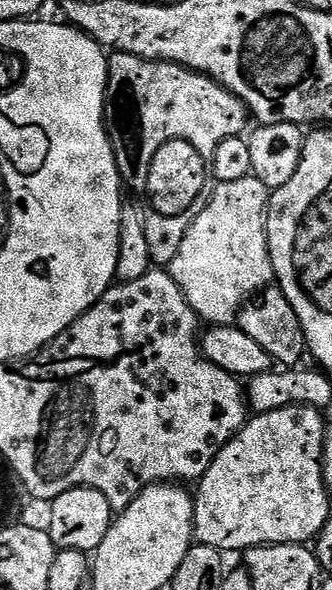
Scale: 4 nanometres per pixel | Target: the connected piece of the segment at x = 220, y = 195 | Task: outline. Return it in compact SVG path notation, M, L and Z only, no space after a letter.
M254 175L245 179L235 179L233 183L218 182L205 211L201 211L201 215L193 219L189 231L185 231L185 239L181 242L177 259L173 259L169 272L177 287L181 287L185 299L189 299L189 307L193 307L200 322L211 327L235 325L239 320L240 309L275 281L267 238L268 200L269 190L265 183L261 183L261 179Z

